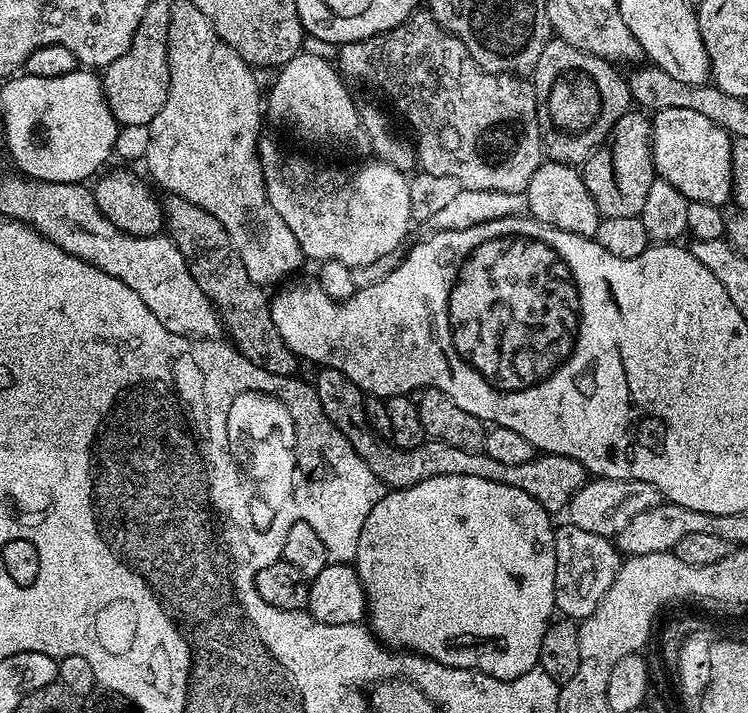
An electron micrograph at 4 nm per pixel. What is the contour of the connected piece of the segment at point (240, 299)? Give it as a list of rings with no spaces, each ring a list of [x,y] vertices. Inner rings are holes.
[[[169,195],[167,199],[168,201],[165,199],[162,204],[167,235],[171,236],[178,250],[182,250],[182,258],[186,258],[186,266],[190,274],[194,274],[194,282],[202,286],[202,294],[206,294],[209,302],[216,307],[216,313],[220,315],[220,323],[226,336],[228,332],[227,339],[245,360],[258,366],[260,371],[273,372],[276,376],[292,376],[296,364],[298,365],[298,358],[288,349],[286,342],[282,342],[282,334],[278,334],[278,326],[274,326],[269,293],[264,293],[267,291],[253,282],[250,274],[246,274],[246,266],[242,266],[242,258],[238,258],[238,250],[234,250],[230,242],[230,234],[226,234],[222,222],[218,222],[214,214],[194,206],[194,202],[186,198]]]

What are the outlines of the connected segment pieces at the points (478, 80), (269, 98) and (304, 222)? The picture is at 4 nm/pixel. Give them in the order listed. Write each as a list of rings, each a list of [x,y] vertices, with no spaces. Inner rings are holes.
[[[417,10],[411,16],[394,26],[388,32],[380,32],[377,36],[371,36],[358,42],[339,45],[340,64],[338,68],[349,81],[357,80],[360,84],[365,84],[368,88],[373,88],[376,92],[381,92],[388,100],[396,103],[396,108],[408,119],[410,127],[416,131],[414,147],[419,167],[425,172],[434,175],[444,175],[457,181],[461,189],[470,191],[502,191],[502,192],[523,192],[528,187],[530,178],[534,170],[542,163],[542,145],[540,143],[540,123],[536,113],[536,89],[531,79],[523,76],[507,76],[501,72],[487,72],[482,70],[474,62],[470,50],[458,42],[458,38],[451,36],[438,21],[432,17],[432,13],[427,10]]]
[[[302,50],[290,62],[286,62],[275,73],[276,81],[272,89],[266,92],[266,116],[276,124],[285,124],[288,128],[300,128],[300,132],[306,139],[329,140],[332,144],[340,144],[343,140],[352,140],[361,135],[360,110],[357,101],[352,101],[348,93],[349,85],[345,77],[335,67],[332,68],[320,56],[315,56],[309,50]]]
[[[268,138],[261,139],[258,155],[268,200],[274,210],[278,210],[282,222],[290,226],[294,238],[298,238],[298,246],[309,261],[337,260],[348,268],[366,266],[384,254],[397,251],[399,244],[408,236],[408,227],[413,227],[409,177],[393,164],[364,164],[353,172],[343,172],[340,168],[323,168],[304,156],[291,156],[283,152],[278,141]]]

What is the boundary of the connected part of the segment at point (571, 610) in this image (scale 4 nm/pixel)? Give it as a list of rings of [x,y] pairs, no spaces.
[[[567,522],[555,529],[554,554],[554,598],[556,612],[573,622],[582,622],[602,602],[610,582],[614,582],[616,571],[622,563],[621,553],[609,537],[590,534],[590,530],[578,530],[578,526]]]

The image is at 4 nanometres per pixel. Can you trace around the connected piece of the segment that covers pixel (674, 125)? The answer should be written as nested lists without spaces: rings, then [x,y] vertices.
[[[662,110],[651,117],[652,165],[661,180],[670,182],[689,202],[710,202],[710,206],[724,206],[732,200],[732,142],[728,135],[710,118],[694,110]]]

